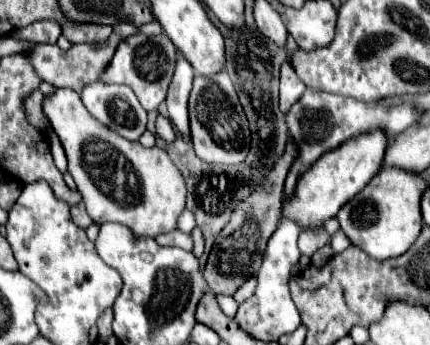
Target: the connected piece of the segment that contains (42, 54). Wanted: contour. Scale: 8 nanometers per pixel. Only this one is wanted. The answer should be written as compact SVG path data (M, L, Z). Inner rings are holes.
M117 23L113 25L113 33L111 39L99 45L73 45L69 51L61 51L57 45L37 45L35 51L29 55L35 71L39 73L39 77L55 87L69 87L77 93L81 93L81 89L89 83L99 81L99 75L107 69L107 63L111 63L113 53L117 49L117 45L127 39L129 35L135 35L137 27L133 23Z

